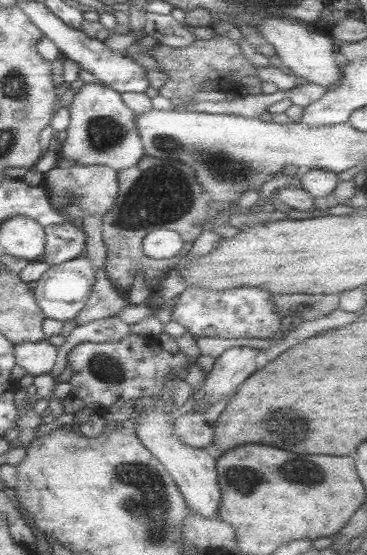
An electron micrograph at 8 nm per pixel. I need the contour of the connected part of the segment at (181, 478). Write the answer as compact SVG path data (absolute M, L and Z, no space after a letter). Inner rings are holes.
M158 401L153 410L142 411L138 414L141 417L137 420L134 434L142 446L163 464L182 493L187 507L202 518L216 519L221 503L221 490L215 469L217 459L214 454L211 450L182 445L182 442L174 437L172 434L174 419L170 416L170 410L165 403Z

